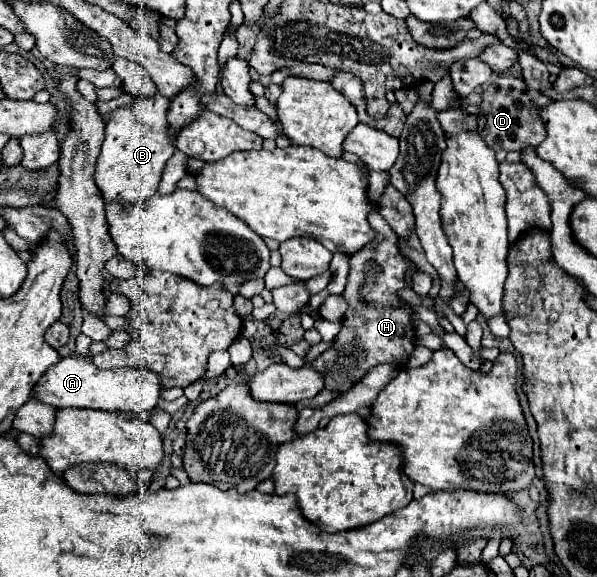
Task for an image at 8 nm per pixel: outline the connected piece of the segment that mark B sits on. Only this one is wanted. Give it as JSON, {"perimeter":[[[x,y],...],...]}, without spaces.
{"perimeter":[[[156,93],[148,99],[136,99],[130,107],[120,107],[110,115],[110,121],[106,123],[106,139],[94,171],[96,187],[106,203],[116,201],[124,207],[134,207],[138,201],[156,193],[164,165],[176,151],[166,133],[168,105],[170,101]]]}

